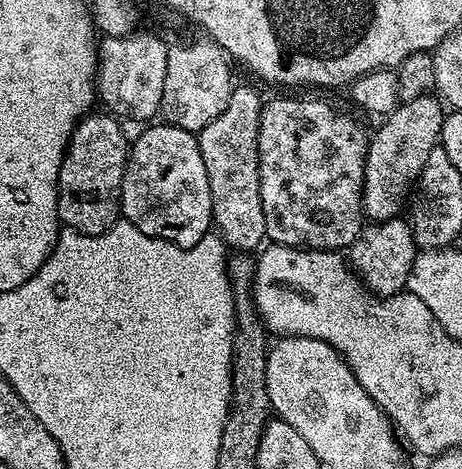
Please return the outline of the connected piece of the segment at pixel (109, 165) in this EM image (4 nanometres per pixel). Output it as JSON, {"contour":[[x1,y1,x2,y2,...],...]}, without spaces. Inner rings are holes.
{"contour":[[92,111,75,126,71,132,71,142,67,145,67,154,63,156,59,172,59,194,57,195,57,211,59,220,68,230,85,235,101,235,108,233,120,220,121,183,127,166,129,137,123,134,124,126,110,112]]}

